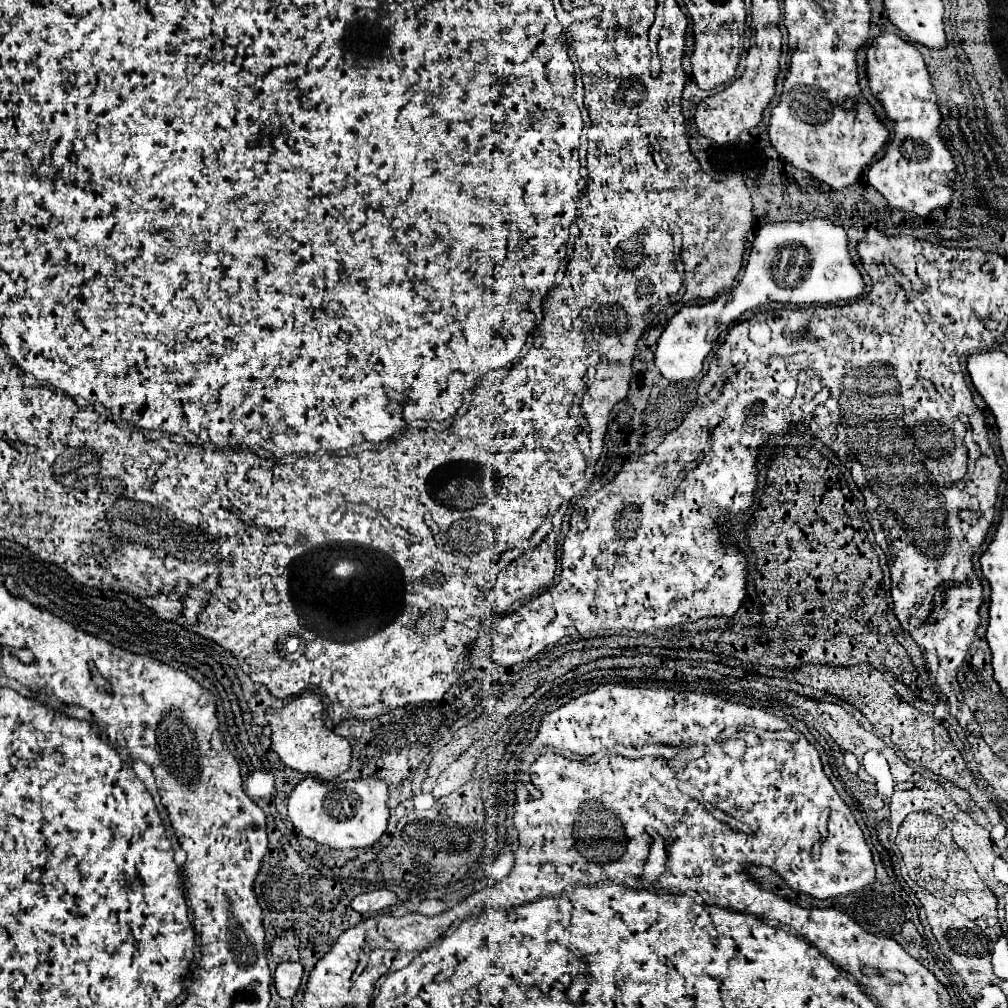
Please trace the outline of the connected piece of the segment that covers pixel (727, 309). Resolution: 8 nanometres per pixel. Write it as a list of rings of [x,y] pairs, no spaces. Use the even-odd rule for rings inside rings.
[[[828,219],[802,223],[764,223],[754,239],[742,281],[716,301],[682,307],[666,325],[654,353],[654,363],[668,381],[694,379],[720,333],[744,311],[764,303],[790,303],[796,307],[854,301],[864,293],[864,281],[848,253],[848,235]]]

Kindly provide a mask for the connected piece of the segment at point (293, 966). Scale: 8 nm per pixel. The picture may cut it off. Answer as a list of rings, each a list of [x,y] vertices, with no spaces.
[[[284,961],[276,967],[274,973],[274,985],[280,997],[294,997],[298,987],[300,987],[300,979],[302,979],[302,965],[300,963],[290,963]]]

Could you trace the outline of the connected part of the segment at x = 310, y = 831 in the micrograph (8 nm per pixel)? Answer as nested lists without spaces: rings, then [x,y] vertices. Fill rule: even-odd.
[[[316,777],[300,781],[288,799],[288,817],[298,833],[334,849],[374,845],[388,825],[388,785],[382,779],[362,777],[356,781],[322,783]]]

